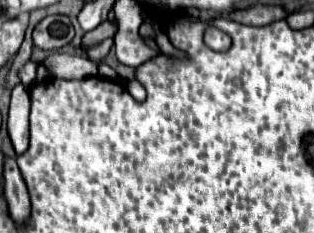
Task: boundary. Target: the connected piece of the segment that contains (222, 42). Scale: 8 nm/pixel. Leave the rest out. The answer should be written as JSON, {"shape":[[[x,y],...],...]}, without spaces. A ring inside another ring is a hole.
{"shape":[[[208,25],[206,31],[204,31],[204,43],[208,47],[212,47],[214,51],[226,51],[230,47],[230,37],[228,37],[228,33]]]}

